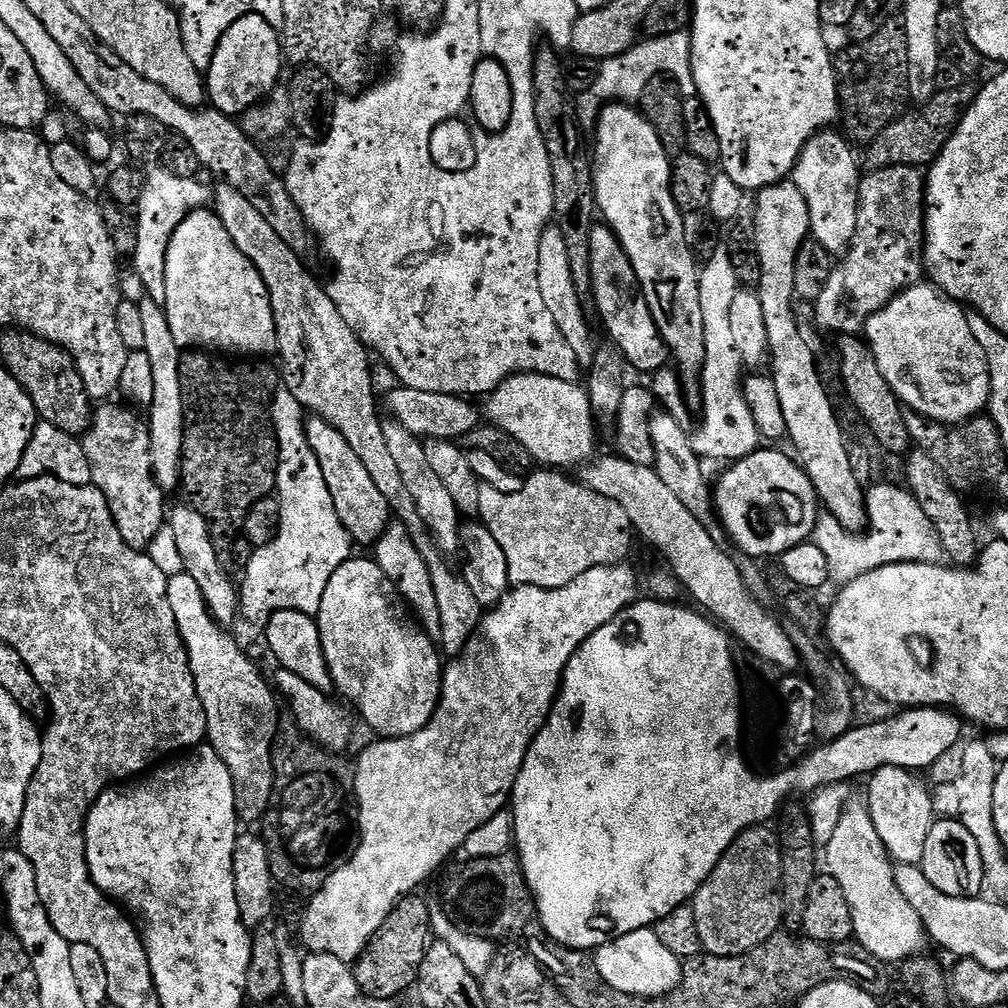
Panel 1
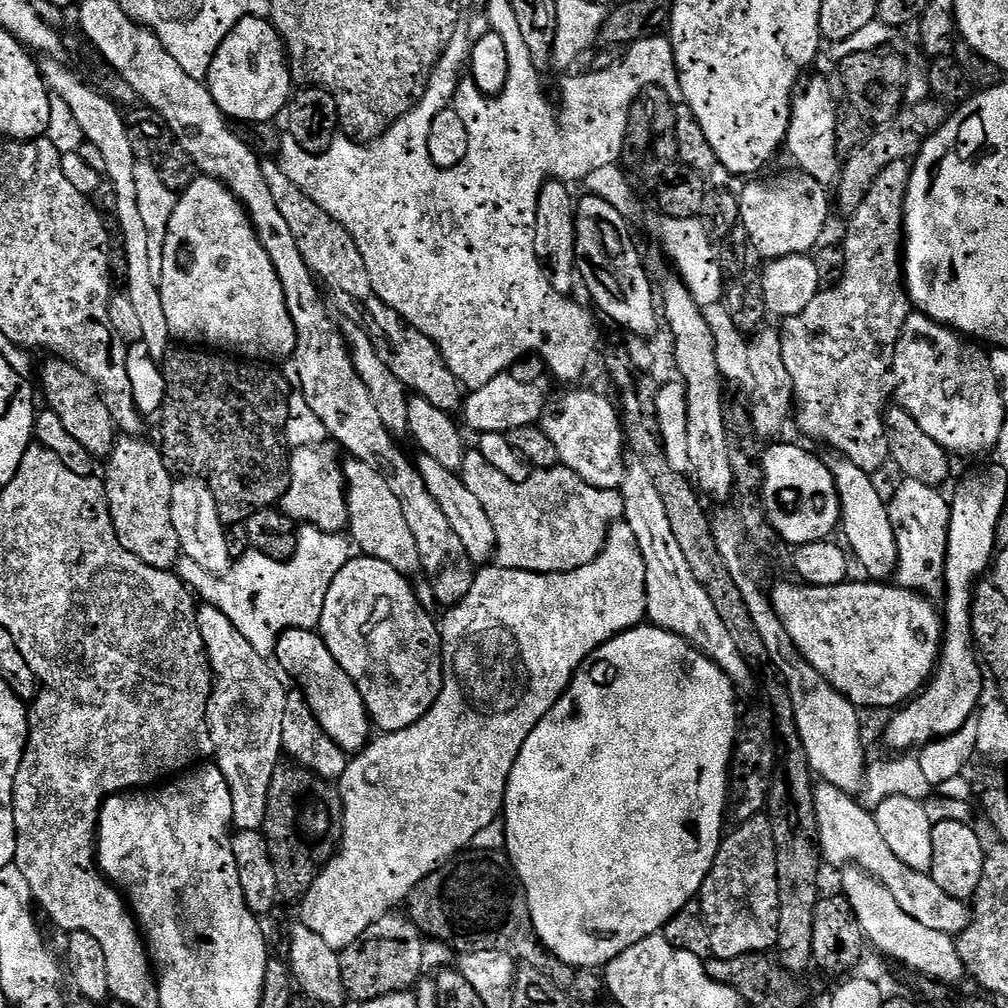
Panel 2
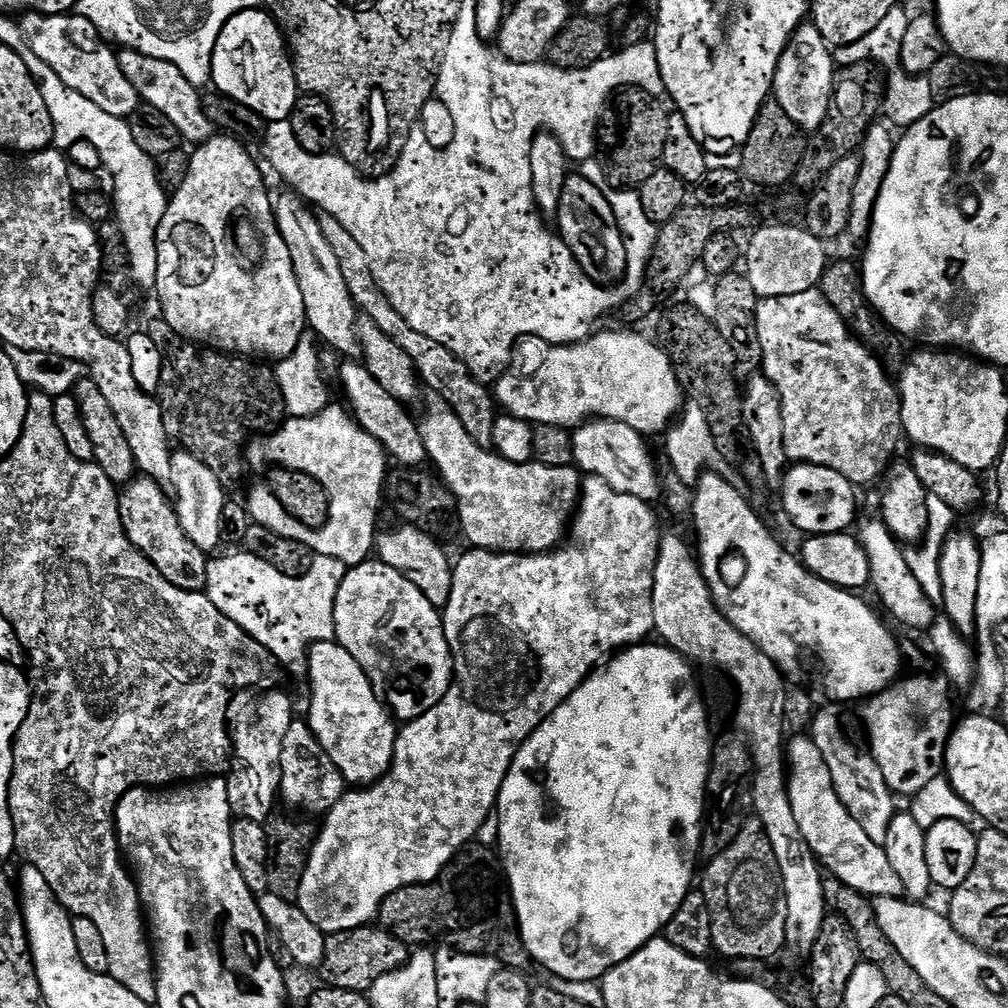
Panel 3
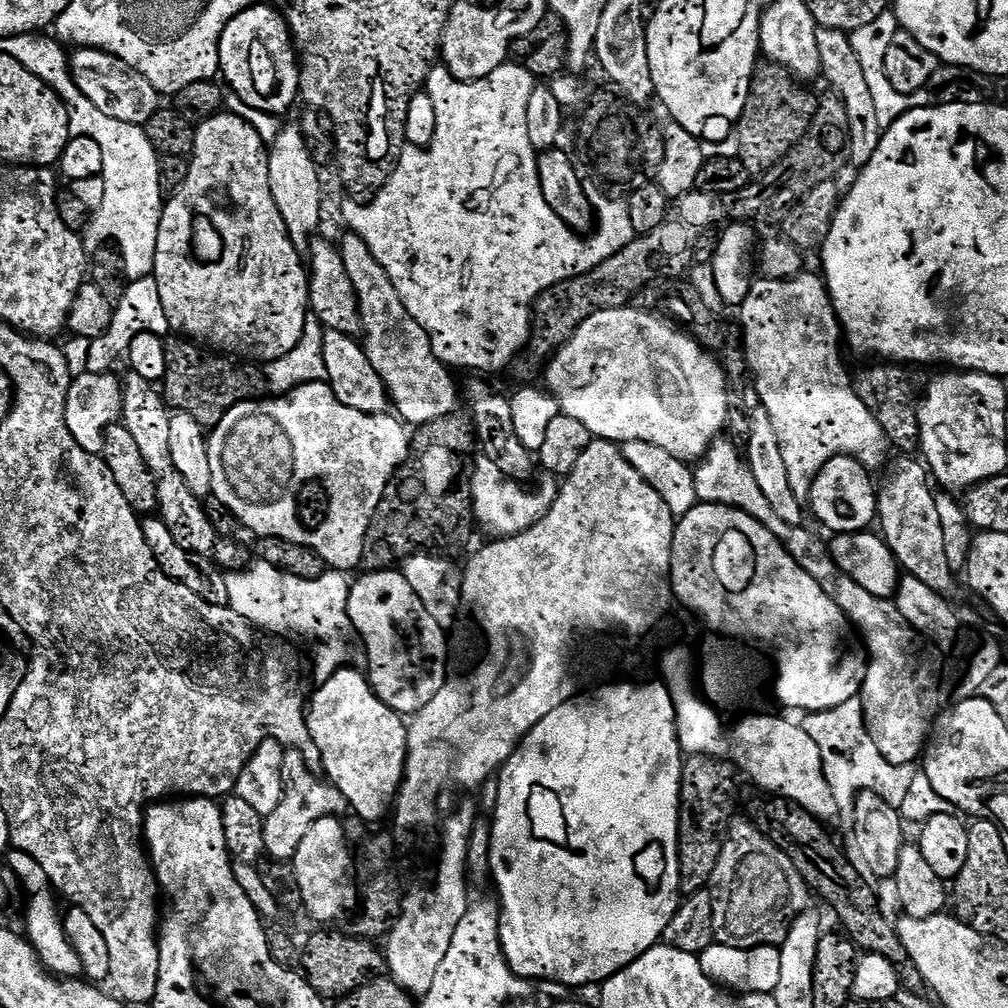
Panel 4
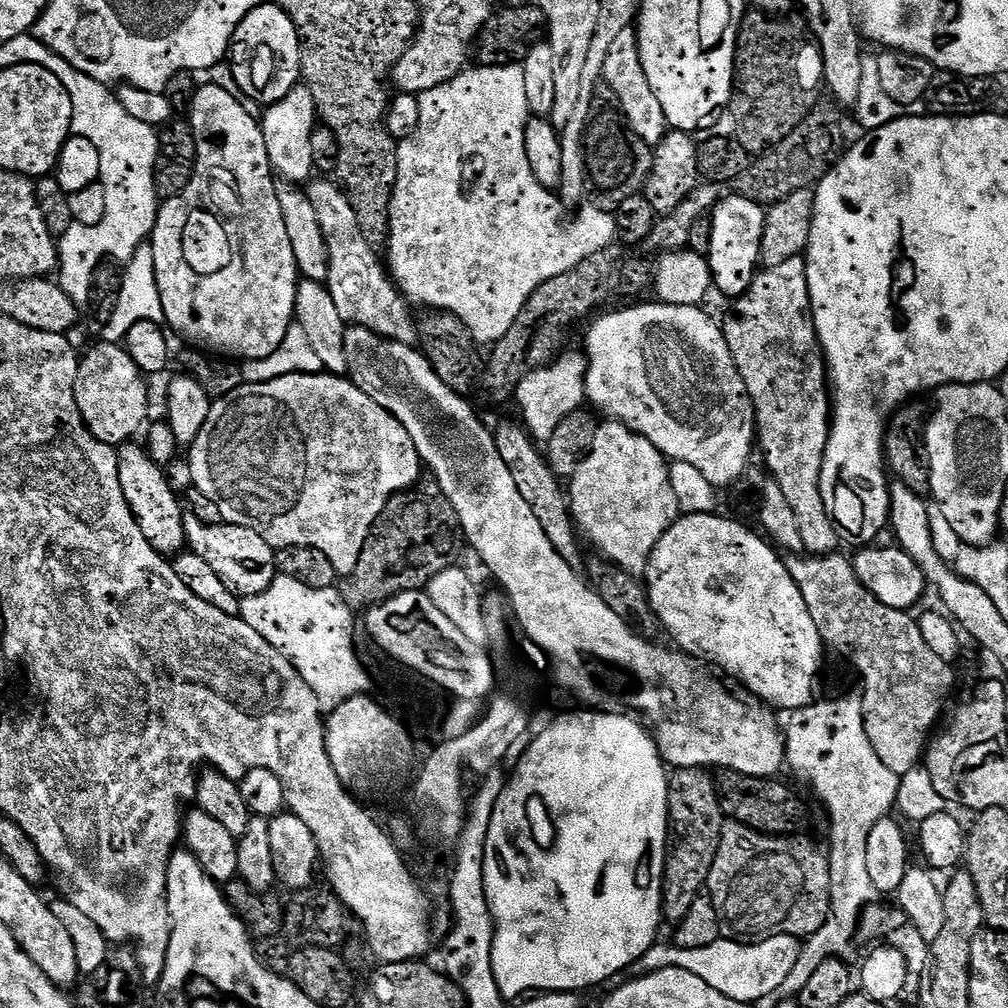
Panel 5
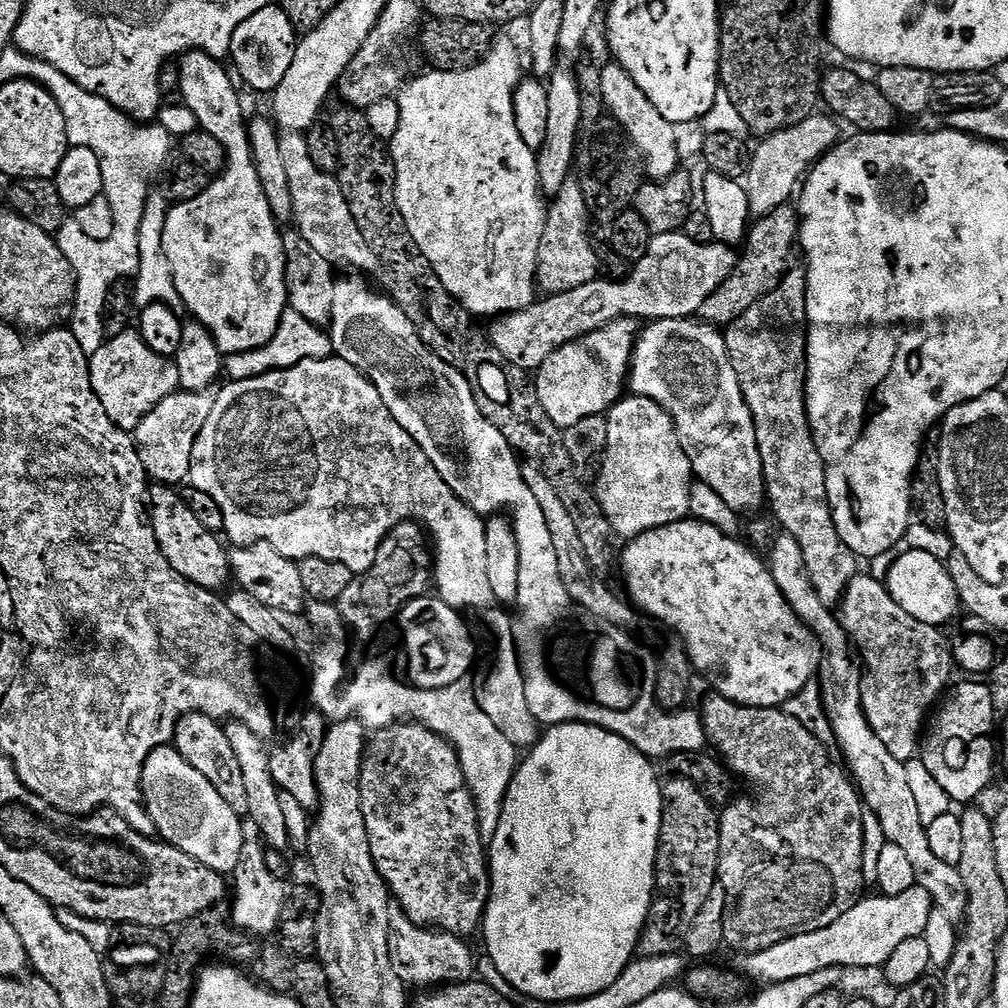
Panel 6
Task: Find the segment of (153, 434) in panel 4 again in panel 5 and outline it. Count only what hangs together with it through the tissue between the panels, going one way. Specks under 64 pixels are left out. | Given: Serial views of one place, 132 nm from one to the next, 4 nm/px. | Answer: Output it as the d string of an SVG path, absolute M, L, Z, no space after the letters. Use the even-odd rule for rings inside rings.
M188 514L184 518L184 538L192 553L202 558L202 562L207 562L214 569L214 574L226 582L228 589L241 598L262 594L277 578L277 549L268 545L262 534L246 526L206 525L193 514Z

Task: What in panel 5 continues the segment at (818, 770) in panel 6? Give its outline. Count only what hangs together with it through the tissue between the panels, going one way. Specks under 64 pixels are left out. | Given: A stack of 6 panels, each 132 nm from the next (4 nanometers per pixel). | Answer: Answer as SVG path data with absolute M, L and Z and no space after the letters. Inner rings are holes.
M725 819L714 866L708 875L707 895L712 897L720 919L720 935L727 940L755 942L775 936L812 936L831 915L831 866L829 853L808 840L767 836L746 824Z

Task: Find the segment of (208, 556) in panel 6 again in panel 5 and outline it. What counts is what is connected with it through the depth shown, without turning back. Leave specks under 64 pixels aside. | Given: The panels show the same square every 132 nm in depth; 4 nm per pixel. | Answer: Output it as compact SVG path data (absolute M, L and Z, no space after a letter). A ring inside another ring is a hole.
M136 442L119 445L118 476L122 482L122 494L126 494L126 502L132 508L134 518L146 534L146 542L154 546L154 550L165 558L175 557L186 548L184 538L185 509L180 509L180 500L172 493L172 484L163 467L157 464L147 447L136 445Z

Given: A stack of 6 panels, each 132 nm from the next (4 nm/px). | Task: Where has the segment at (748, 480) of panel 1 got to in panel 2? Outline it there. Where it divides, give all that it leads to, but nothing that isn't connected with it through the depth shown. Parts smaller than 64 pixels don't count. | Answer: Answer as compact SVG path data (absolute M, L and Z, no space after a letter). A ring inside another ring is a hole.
M780 442L769 443L772 445L764 452L762 487L758 492L768 525L789 546L829 539L840 522L840 499L832 481L832 472L806 449L796 444L776 443Z

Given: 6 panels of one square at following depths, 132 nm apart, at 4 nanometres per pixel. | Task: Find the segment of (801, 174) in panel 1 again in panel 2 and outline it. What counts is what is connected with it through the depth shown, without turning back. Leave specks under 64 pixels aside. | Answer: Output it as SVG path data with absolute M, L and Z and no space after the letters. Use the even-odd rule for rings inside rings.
M812 76L808 81L797 87L792 93L792 116L788 122L788 134L786 137L786 152L792 155L792 160L799 171L810 174L818 183L825 186L831 185L834 178L840 175L841 157L836 157L836 104L832 101L832 92L828 89L828 84L820 76Z

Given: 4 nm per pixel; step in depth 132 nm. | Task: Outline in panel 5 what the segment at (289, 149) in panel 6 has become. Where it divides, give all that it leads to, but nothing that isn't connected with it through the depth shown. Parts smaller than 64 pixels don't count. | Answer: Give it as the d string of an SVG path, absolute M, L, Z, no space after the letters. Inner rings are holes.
M316 178L307 185L306 191L314 211L318 213L318 222L328 247L326 287L345 325L366 328L387 340L415 345L418 340L418 320L412 317L413 309L404 293L390 279L385 261L376 257L377 249L365 238L354 214L354 206L350 206L344 189L331 179Z

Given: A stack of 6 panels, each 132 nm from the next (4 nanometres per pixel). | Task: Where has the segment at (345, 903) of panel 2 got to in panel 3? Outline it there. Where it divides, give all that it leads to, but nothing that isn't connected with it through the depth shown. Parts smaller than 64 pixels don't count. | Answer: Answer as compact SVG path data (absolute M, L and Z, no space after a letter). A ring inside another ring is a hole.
M585 475L580 489L578 511L570 525L570 539L563 546L551 552L535 554L487 552L485 548L472 548L460 561L458 559L455 561L452 570L450 602L442 610L446 642L452 651L452 684L446 690L438 706L426 710L426 714L422 714L416 720L407 721L397 731L391 770L375 784L345 791L343 798L323 817L324 828L322 824L316 842L312 845L312 852L308 855L308 865L300 883L298 897L302 914L306 914L306 918L310 918L314 926L318 926L318 930L331 934L349 932L355 928L371 925L377 919L380 903L390 894L394 894L394 890L405 888L407 884L425 884L438 878L442 869L456 859L456 853L475 841L472 839L479 834L480 827L487 820L489 823L496 807L496 799L500 797L500 787L518 750L532 737L534 730L538 730L541 722L609 657L632 647L633 644L647 641L653 635L655 620L652 591L662 529L660 530L660 524L656 521L655 514L652 513L652 507L653 505L647 500L639 500L630 494L622 494L614 490L602 478ZM496 624L508 624L508 632L520 632L520 636L524 636L524 640L528 640L528 644L536 648L536 652L520 652L520 656L528 656L528 664L532 664L532 668L516 668L516 652L508 652L508 664L504 664L504 648L496 652Z

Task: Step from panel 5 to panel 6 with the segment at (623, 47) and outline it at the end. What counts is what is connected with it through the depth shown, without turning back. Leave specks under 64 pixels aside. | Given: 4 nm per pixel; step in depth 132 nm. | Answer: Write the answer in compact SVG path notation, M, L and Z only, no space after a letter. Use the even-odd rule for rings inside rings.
M615 62L605 63L600 69L602 78L602 98L604 106L608 109L608 114L614 117L624 129L624 135L629 136L632 144L640 152L640 157L644 159L644 171L649 181L665 180L670 178L681 167L680 148L676 145L677 125L666 122L658 110L654 110L654 102L638 90L634 78L626 74L626 70Z

